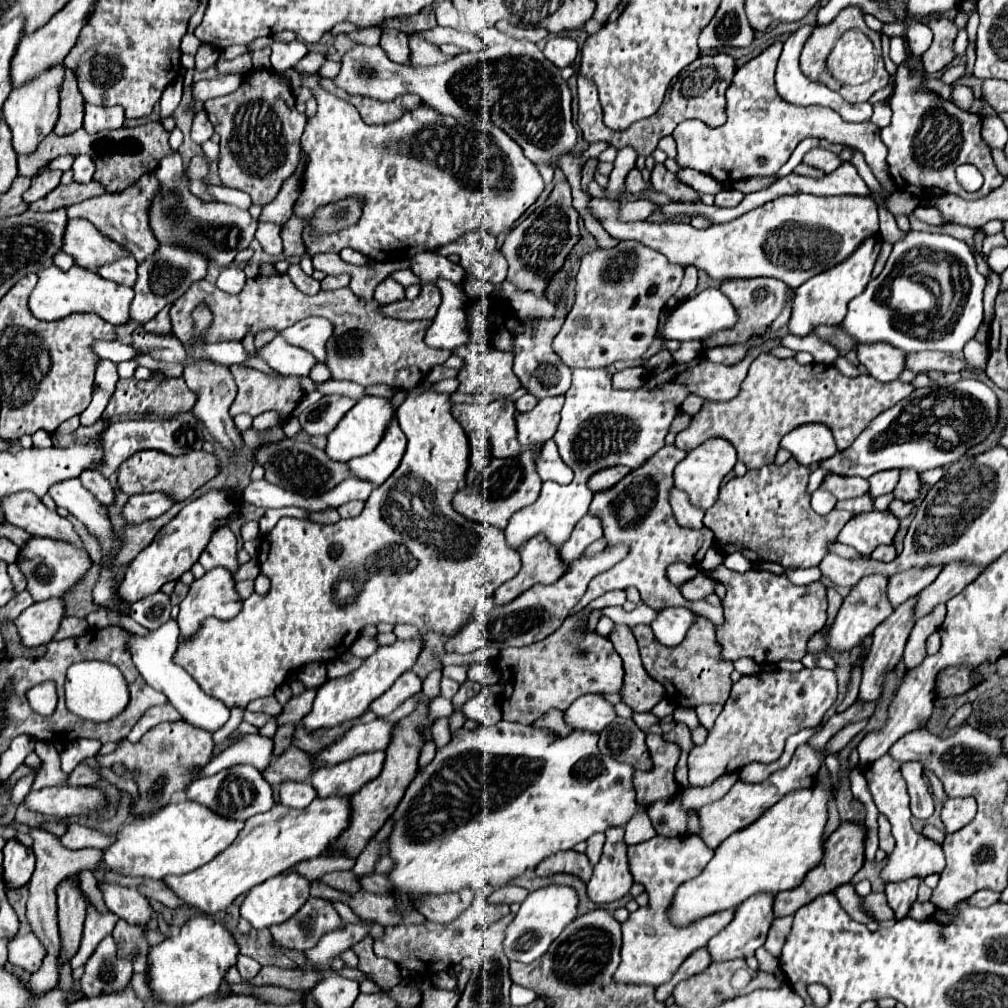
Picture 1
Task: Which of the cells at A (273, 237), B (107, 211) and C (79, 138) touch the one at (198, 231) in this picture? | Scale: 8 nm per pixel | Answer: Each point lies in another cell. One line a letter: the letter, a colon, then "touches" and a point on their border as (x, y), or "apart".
A: touches (256, 229)
B: touches (148, 209)
C: touches (162, 159)

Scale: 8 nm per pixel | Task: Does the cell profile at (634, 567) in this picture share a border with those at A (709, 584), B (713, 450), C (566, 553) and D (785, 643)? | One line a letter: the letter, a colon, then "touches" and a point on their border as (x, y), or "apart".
A: touches (688, 599)
B: touches (674, 469)
C: touches (600, 521)
D: touches (723, 617)

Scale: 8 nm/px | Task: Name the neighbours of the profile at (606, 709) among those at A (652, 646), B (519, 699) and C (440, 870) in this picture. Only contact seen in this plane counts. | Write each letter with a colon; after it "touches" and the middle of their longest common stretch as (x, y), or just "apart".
A: apart
B: touches (581, 695)
C: touches (586, 731)

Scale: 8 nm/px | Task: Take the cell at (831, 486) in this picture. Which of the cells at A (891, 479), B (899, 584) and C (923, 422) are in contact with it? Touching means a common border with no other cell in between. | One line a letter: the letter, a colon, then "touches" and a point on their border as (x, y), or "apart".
A: touches (869, 486)
B: apart
C: touches (848, 476)

